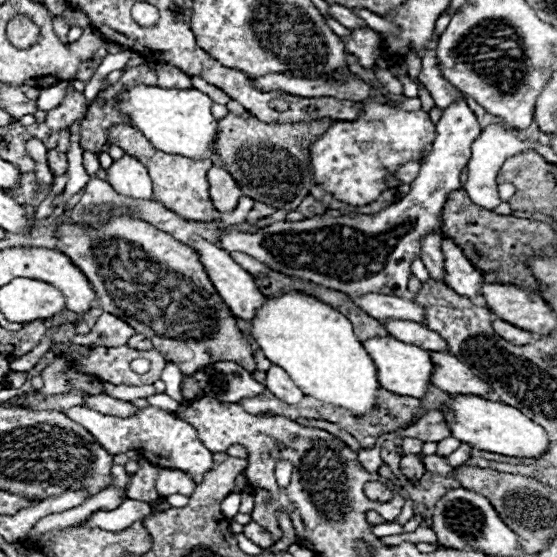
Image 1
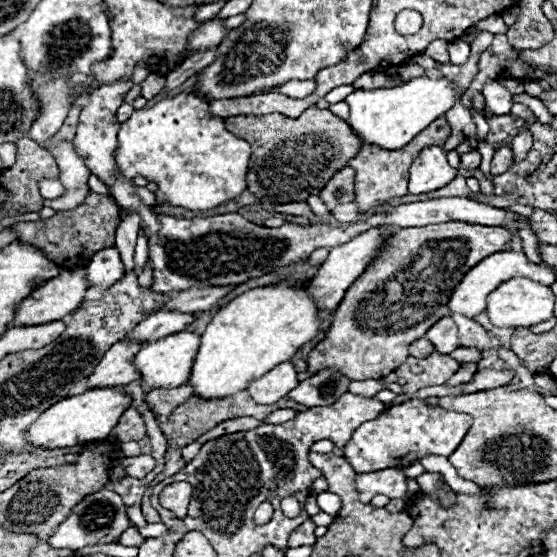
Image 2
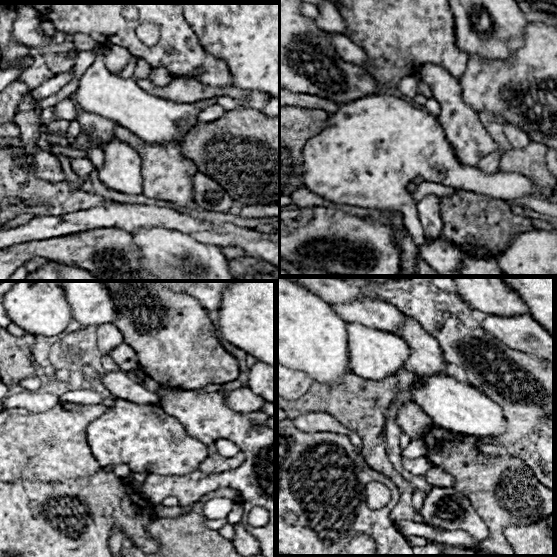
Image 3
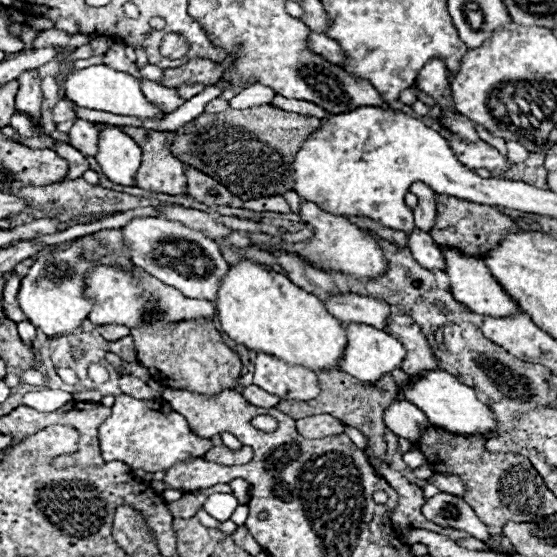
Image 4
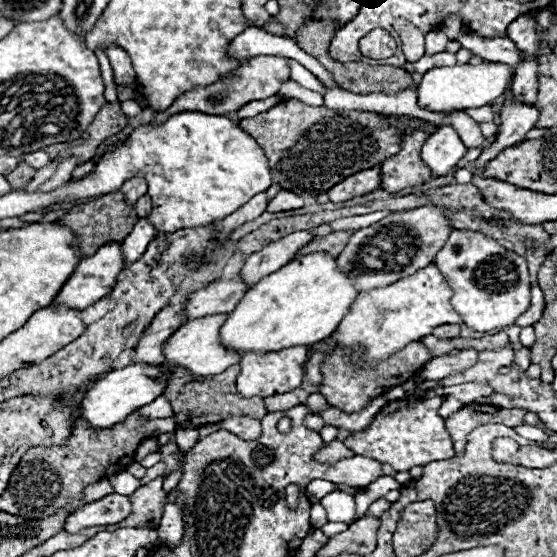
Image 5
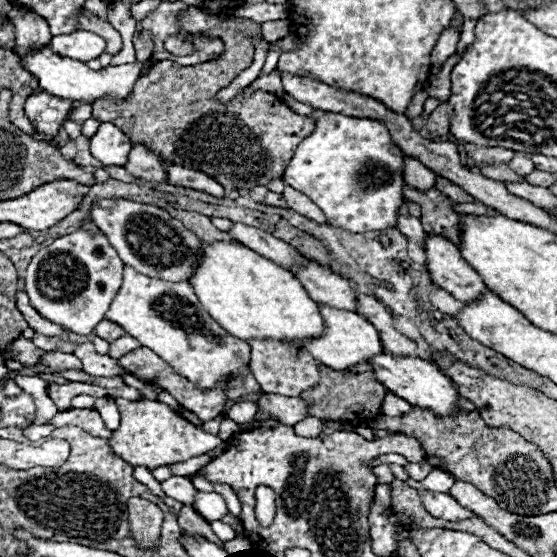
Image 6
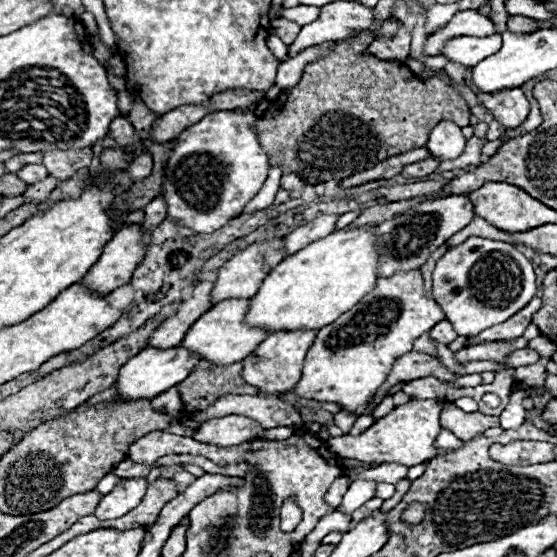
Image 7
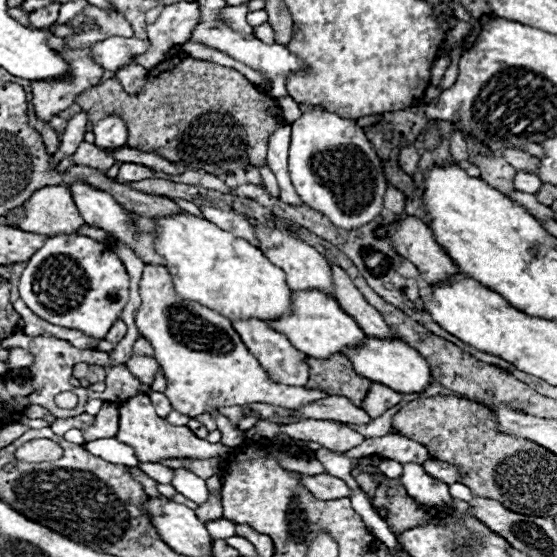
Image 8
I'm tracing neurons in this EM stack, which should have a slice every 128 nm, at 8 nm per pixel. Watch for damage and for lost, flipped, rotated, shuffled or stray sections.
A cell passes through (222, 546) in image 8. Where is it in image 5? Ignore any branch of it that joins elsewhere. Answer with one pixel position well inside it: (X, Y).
(316, 539)

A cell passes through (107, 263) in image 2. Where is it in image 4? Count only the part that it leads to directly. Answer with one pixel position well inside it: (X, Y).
(421, 245)

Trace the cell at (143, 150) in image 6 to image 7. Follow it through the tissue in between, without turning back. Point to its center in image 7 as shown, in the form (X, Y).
(423, 169)

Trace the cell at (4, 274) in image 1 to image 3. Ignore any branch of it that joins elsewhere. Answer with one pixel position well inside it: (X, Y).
(90, 303)

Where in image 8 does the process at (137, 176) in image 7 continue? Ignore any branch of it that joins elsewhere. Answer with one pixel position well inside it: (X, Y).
(409, 158)

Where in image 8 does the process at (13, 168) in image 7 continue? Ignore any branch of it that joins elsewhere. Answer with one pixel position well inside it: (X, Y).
(520, 160)

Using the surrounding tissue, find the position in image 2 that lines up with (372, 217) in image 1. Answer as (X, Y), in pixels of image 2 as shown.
(184, 217)

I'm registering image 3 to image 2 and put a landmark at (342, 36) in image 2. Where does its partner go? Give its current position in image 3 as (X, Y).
(213, 41)

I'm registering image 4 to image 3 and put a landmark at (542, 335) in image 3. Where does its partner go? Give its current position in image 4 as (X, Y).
(547, 339)

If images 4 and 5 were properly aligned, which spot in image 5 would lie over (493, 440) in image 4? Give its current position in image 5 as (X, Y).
(63, 440)

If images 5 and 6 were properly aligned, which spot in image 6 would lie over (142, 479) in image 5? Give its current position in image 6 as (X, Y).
(414, 479)

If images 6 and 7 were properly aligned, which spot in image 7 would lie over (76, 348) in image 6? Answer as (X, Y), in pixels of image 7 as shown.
(480, 348)

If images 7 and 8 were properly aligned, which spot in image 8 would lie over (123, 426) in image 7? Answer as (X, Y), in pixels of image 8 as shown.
(433, 426)

